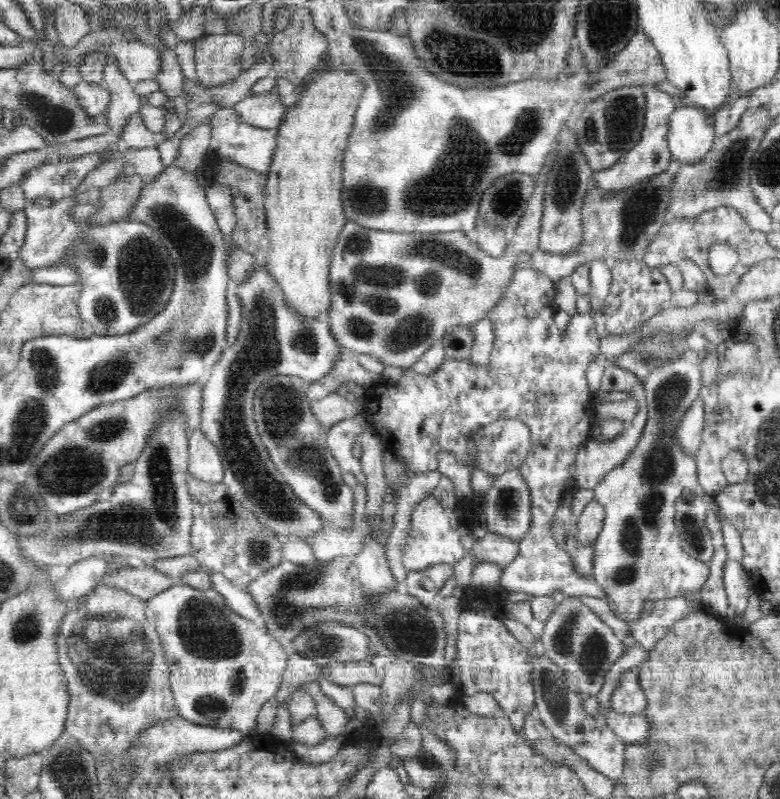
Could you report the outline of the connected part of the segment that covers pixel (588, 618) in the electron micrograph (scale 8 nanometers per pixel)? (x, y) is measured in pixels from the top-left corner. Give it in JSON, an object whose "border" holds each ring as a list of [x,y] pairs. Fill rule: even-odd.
{"border":[[[576,597],[565,598],[554,609],[545,622],[539,641],[532,635],[530,627],[521,622],[505,619],[505,627],[530,654],[535,708],[544,726],[560,743],[586,759],[592,768],[620,783],[627,744],[616,737],[612,729],[608,729],[605,714],[612,709],[611,692],[618,686],[622,673],[644,662],[649,657],[649,651],[640,644],[626,647],[622,643],[622,635],[610,629]],[[581,694],[597,697],[599,717],[586,713]]]}

